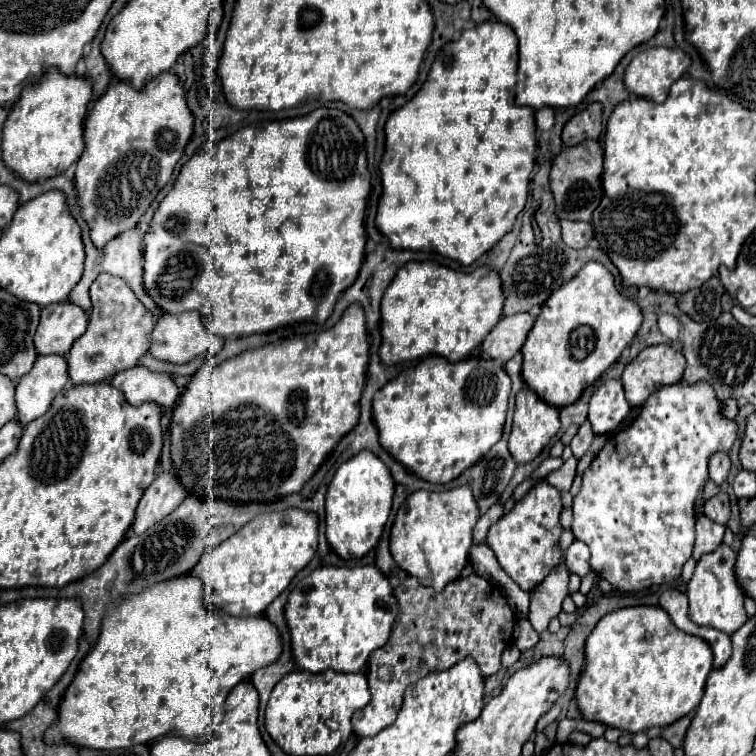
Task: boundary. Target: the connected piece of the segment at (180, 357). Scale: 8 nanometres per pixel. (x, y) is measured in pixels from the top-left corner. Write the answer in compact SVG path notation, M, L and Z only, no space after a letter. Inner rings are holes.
M197 311L183 315L161 315L149 337L149 353L155 359L169 363L189 363L213 341L213 335L205 329Z

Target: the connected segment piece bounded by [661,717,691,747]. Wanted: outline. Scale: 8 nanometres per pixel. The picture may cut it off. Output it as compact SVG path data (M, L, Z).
M681 717L681 719L675 721L673 725L663 727L663 729L661 729L661 737L663 737L665 741L669 741L673 747L681 747L689 723L691 723L691 717Z

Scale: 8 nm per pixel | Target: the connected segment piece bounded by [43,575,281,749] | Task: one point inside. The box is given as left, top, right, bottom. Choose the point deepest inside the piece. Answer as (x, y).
(161, 665)

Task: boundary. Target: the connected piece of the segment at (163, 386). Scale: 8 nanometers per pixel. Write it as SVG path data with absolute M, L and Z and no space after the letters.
M139 365L117 373L111 379L111 385L117 387L131 405L151 401L163 409L171 409L179 397L179 389L169 375L157 375Z

